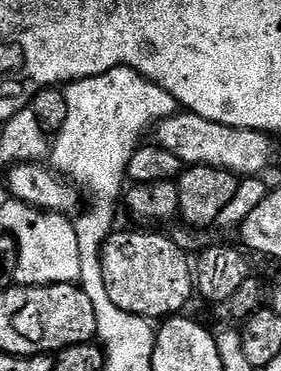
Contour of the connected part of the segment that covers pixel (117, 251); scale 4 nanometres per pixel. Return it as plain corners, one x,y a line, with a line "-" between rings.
112,232
101,251
101,275
105,275
105,291
121,311
148,319
166,319
184,312
196,292
193,261
189,254
166,232

